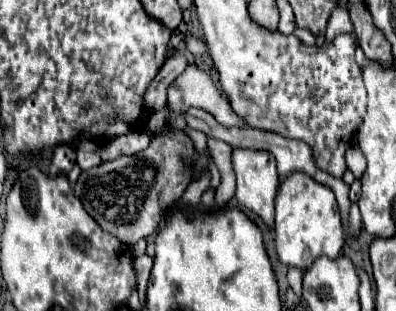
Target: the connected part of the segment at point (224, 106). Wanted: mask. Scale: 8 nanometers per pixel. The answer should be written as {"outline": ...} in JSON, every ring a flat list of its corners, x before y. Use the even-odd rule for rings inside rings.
{"outline":[[189,64,185,72,169,86,167,98,173,126,179,130,185,130,185,110,189,110,191,106,207,110,225,126,245,128,245,122,231,110,225,94,217,88,211,74,203,72,195,64]]}

